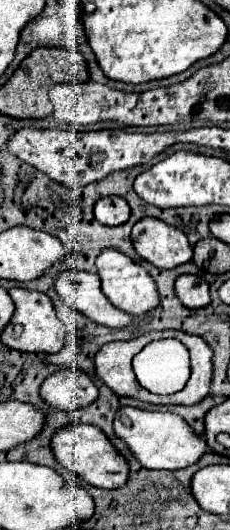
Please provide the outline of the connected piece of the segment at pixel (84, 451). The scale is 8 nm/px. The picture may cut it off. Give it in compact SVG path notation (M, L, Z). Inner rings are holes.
M72 425L72 427L62 427L52 435L50 441L52 453L56 461L80 475L86 483L102 489L116 489L126 483L128 479L128 465L126 461L118 455L118 451L112 447L112 443L106 439L106 435L96 427L96 425Z

